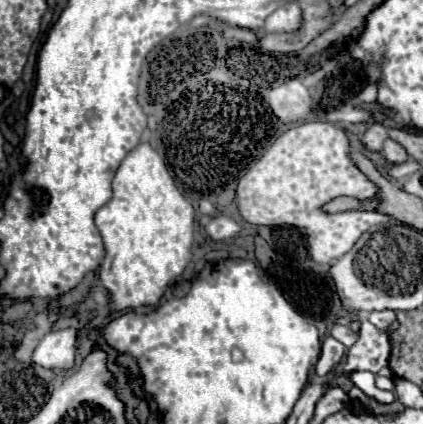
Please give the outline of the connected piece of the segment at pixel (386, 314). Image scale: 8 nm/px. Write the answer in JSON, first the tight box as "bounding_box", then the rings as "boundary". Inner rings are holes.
{"bounding_box":[369,309,395,329],"boundary":[[[385,309],[385,311],[371,311],[371,313],[369,313],[369,321],[371,321],[375,327],[385,329],[385,327],[389,327],[389,325],[395,321],[395,313],[389,311],[389,309]]]}

